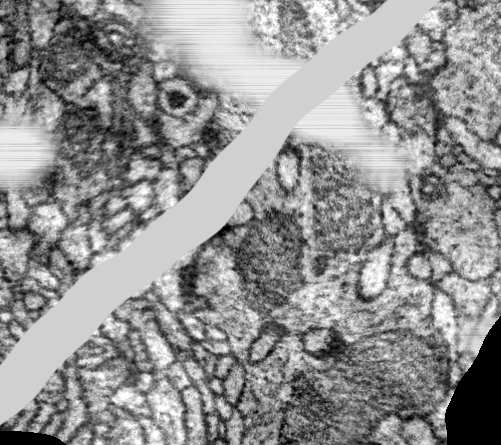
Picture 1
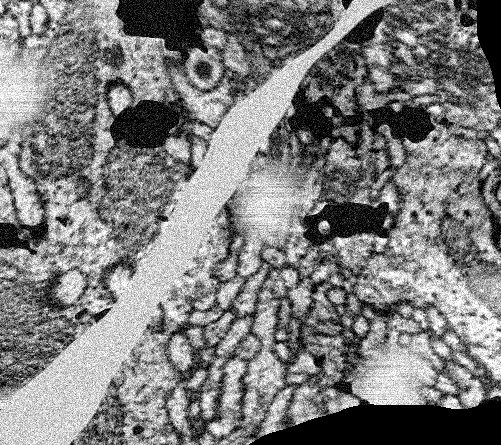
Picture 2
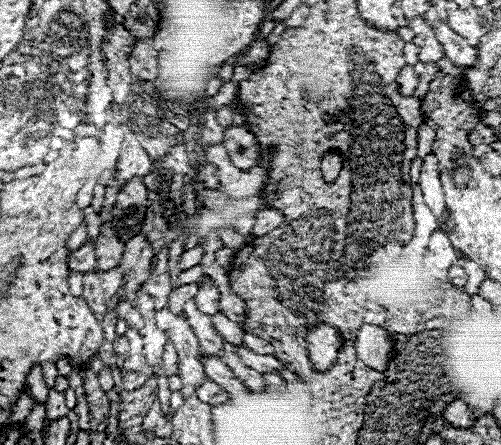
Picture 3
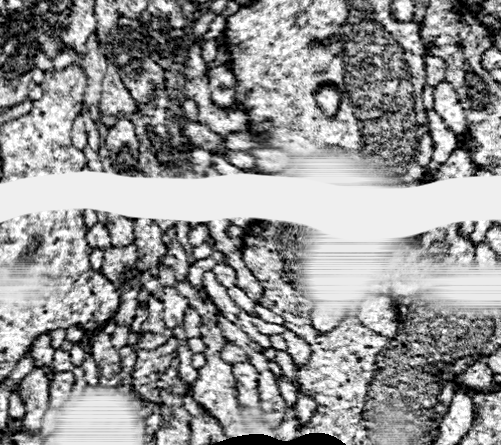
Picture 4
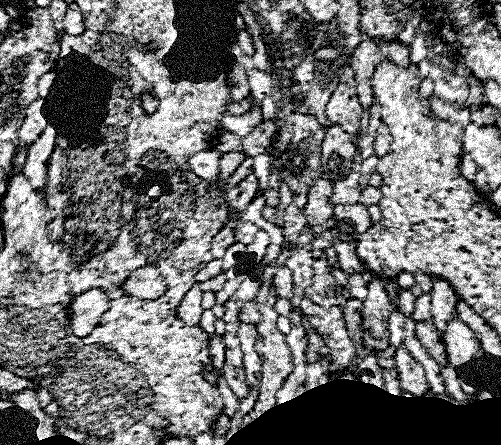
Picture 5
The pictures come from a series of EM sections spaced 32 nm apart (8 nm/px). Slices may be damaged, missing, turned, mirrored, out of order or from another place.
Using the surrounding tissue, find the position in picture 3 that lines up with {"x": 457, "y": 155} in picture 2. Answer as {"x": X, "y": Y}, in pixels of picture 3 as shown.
{"x": 30, "y": 196}

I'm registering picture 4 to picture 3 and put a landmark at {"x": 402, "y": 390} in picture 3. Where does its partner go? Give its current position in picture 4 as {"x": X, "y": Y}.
{"x": 415, "y": 352}

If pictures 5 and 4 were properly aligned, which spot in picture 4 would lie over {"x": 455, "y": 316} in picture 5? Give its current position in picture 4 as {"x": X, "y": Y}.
{"x": 32, "y": 370}

